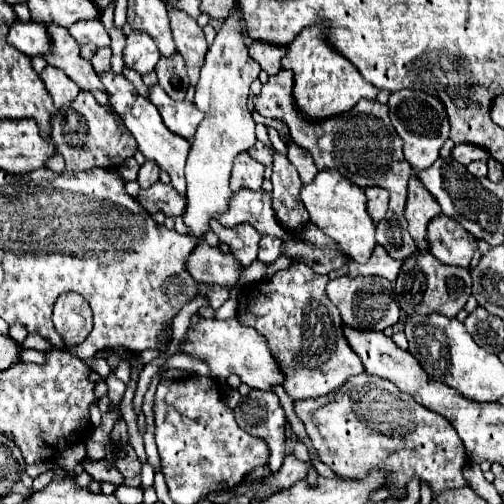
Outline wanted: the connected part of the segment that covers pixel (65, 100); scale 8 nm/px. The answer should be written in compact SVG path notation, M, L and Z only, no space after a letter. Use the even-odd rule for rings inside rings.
M46 67L42 73L40 73L40 79L44 81L44 85L46 85L46 89L48 89L48 93L52 95L52 99L54 99L54 105L60 109L60 107L64 107L64 105L70 105L74 99L76 99L76 95L80 93L80 89L78 89L78 85L74 83L74 81L70 81L70 77L68 75L64 75L60 69L56 69L56 67Z

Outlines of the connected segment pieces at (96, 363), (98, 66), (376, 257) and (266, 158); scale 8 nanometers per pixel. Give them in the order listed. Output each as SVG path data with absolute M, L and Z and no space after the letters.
M93 357L93 358L86 359L86 363L89 365L92 371L98 373L103 378L106 378L112 372L106 359L103 358L97 359Z
M104 47L104 49L98 49L96 55L90 59L94 71L110 71L110 47Z
M378 245L374 249L374 253L372 253L372 257L370 257L368 263L358 265L356 261L348 261L346 269L348 269L350 277L380 275L380 277L386 277L388 281L396 281L400 265L402 265L402 261L392 261L392 257L388 257L388 253L384 253L384 249L380 249L380 245Z
M256 143L256 147L254 149L250 149L250 155L258 161L258 163L262 163L264 167L272 167L272 159L274 159L274 151L268 147L268 145L264 145L264 143Z

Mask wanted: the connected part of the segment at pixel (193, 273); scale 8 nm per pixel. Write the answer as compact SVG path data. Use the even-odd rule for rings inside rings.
M198 241L194 251L184 261L186 271L198 283L236 287L238 277L242 273L242 265L232 259L232 255L220 253L220 249L210 247L206 241Z

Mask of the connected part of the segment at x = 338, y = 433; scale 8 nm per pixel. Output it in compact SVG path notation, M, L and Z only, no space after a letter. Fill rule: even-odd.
M364 371L358 377L348 379L334 393L328 393L316 399L294 401L294 411L298 419L304 423L306 433L320 461L326 463L338 477L356 479L356 477L364 477L368 469L380 467L380 469L390 471L388 487L392 487L394 493L406 493L406 485L414 475L426 481L434 493L440 493L444 489L460 489L466 485L462 477L462 467L466 463L466 451L464 451L464 443L460 441L456 429L452 429L450 421L444 419L442 415L428 411L426 407L416 403L412 397L404 395L388 379L380 379Z

